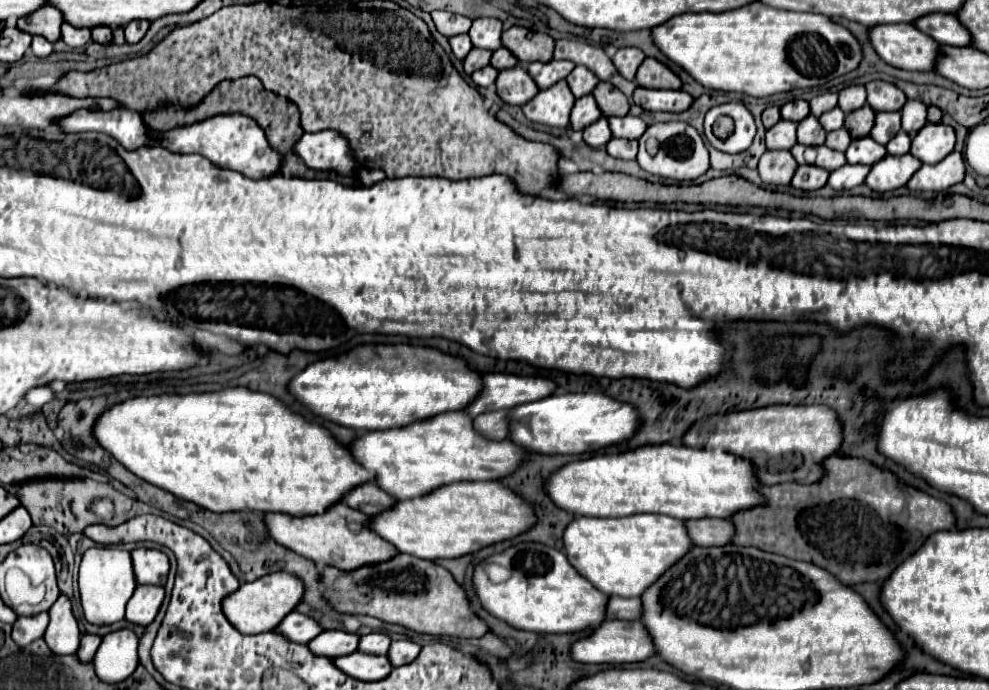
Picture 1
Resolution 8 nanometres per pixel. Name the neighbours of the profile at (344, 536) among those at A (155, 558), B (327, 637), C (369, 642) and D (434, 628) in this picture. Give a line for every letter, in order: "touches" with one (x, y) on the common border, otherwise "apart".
A: apart
B: apart
C: apart
D: touches (371, 564)

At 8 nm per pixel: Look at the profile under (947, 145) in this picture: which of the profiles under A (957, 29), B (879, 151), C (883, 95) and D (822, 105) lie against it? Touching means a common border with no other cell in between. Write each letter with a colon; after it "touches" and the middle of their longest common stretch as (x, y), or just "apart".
A: apart
B: apart
C: apart
D: apart

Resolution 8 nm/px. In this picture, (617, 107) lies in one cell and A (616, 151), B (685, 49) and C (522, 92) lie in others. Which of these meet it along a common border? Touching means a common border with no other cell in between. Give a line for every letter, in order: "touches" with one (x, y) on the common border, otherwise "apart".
A: apart
B: apart
C: apart

